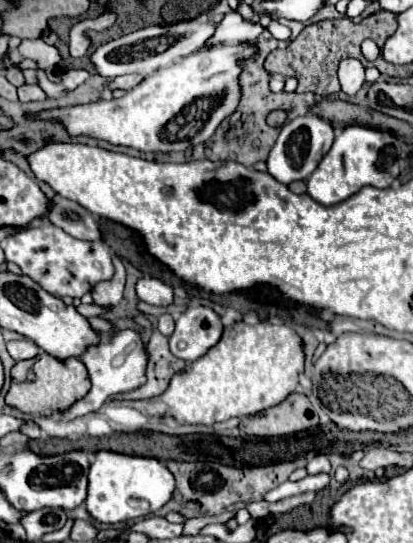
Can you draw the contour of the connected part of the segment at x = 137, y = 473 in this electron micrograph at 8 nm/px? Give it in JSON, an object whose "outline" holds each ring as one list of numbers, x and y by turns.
{"outline":[[97,452,89,472,89,492,85,506,91,516,105,524,123,524,149,516,165,506,173,496,175,480,167,466,155,458,125,456,115,452]]}

